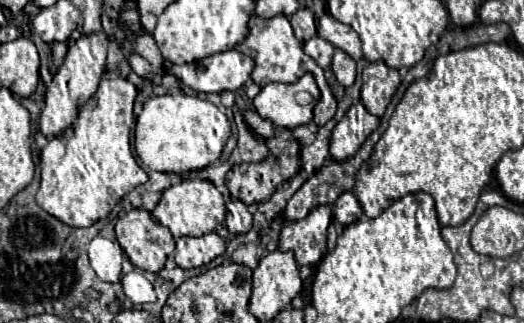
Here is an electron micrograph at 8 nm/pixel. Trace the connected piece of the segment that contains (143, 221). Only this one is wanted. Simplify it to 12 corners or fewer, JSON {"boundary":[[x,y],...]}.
{"boundary":[[145,209],[115,225],[129,261],[159,273],[175,249],[169,229]]}

